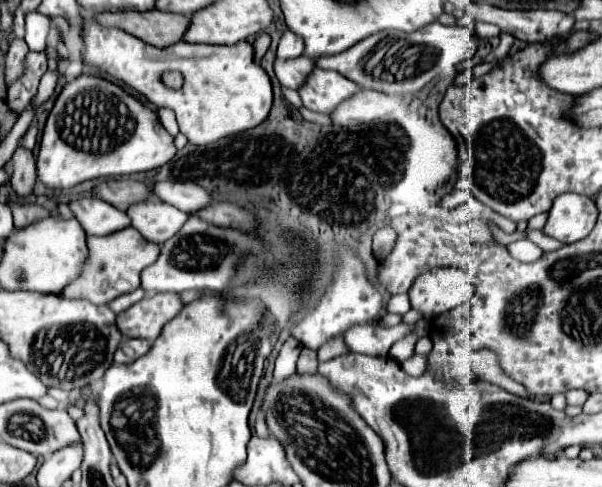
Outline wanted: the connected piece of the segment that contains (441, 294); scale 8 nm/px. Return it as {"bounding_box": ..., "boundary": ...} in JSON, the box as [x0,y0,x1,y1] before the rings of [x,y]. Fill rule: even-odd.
{"bounding_box":[409,268,475,318],"boundary":[[[433,268],[413,282],[409,302],[423,318],[433,318],[465,304],[473,292],[475,286],[461,268]]]}

